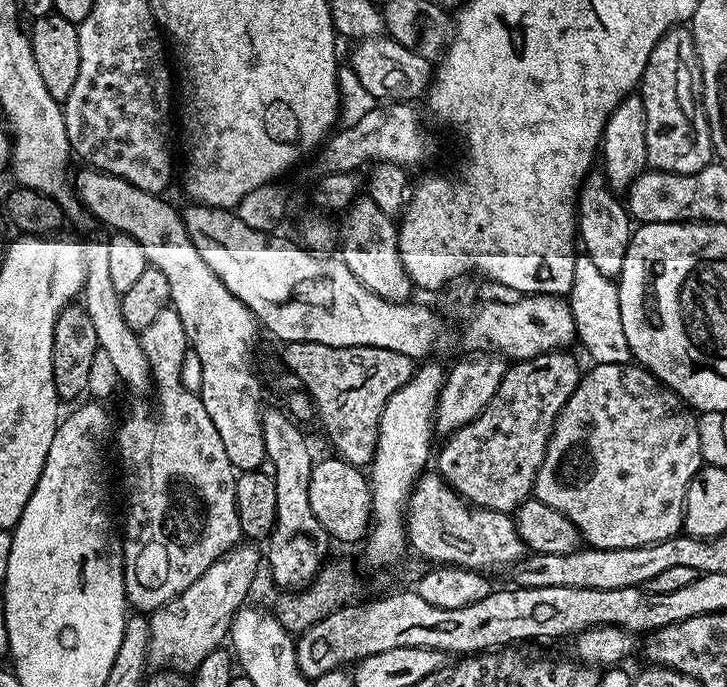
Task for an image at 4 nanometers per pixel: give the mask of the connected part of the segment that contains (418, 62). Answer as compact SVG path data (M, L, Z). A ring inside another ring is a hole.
M387 34L361 40L353 48L356 49L350 66L358 74L358 82L370 90L377 102L416 102L427 93L434 76L433 61L414 54L414 50L406 50L406 46L394 42Z

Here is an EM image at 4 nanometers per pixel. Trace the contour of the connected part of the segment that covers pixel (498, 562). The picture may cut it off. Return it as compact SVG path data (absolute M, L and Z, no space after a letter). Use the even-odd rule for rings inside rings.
M436 470L425 471L419 476L412 493L408 495L406 527L411 551L433 560L430 562L436 566L507 569L519 564L526 555L516 521L509 513L469 504L445 484Z

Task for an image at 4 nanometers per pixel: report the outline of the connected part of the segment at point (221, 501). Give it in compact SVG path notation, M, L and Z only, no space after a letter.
M169 306L162 310L162 314L158 314L158 318L154 318L154 322L139 333L142 342L142 350L146 350L146 358L150 362L150 370L152 371L152 382L154 385L154 393L156 392L156 404L160 407L160 416L148 416L148 412L144 408L136 408L124 421L119 421L118 427L114 432L114 448L120 451L120 464L124 467L124 480L128 483L128 509L124 512L124 528L122 524L122 543L124 546L124 594L129 605L132 604L133 609L139 610L144 614L151 614L157 608L161 608L166 602L170 602L176 596L180 596L194 582L198 582L198 578L202 574L206 574L206 570L210 570L210 566L214 566L214 562L218 562L218 558L222 558L229 550L235 548L241 543L242 533L240 531L240 518L238 516L238 506L236 505L236 477L237 469L233 468L230 458L226 458L226 450L222 447L222 438L218 438L218 430L214 430L214 422L210 422L210 414L206 414L206 406L202 406L199 395L191 392L182 384L182 362L183 356L190 347L188 335L182 326L182 318L176 312L175 308Z

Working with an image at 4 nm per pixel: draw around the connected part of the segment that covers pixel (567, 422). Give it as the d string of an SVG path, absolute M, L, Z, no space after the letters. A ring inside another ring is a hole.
M629 362L618 365L602 365L593 363L588 372L580 377L580 385L570 394L566 406L556 419L552 428L552 437L548 440L546 454L542 458L542 466L536 475L535 499L546 502L546 506L554 506L574 522L574 526L580 531L581 541L585 545L606 550L618 550L619 548L633 548L634 546L646 546L654 542L662 542L671 536L681 535L684 527L684 507L686 506L686 490L694 478L694 474L702 466L699 450L699 426L693 409L689 408L676 393L670 391L653 372L635 363Z

